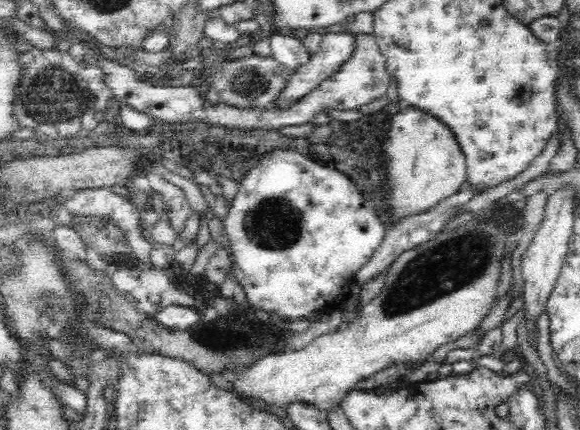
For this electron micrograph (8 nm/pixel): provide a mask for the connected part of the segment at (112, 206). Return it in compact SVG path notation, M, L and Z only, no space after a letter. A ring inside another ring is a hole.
M103 187L99 189L83 189L82 192L77 192L71 197L67 197L63 206L68 210L69 215L78 216L111 216L114 218L116 225L123 231L129 247L131 247L131 254L133 260L137 263L138 268L151 268L153 263L149 258L152 250L151 244L147 242L145 233L140 226L140 210L134 205L127 202L126 197L114 193L111 188Z

